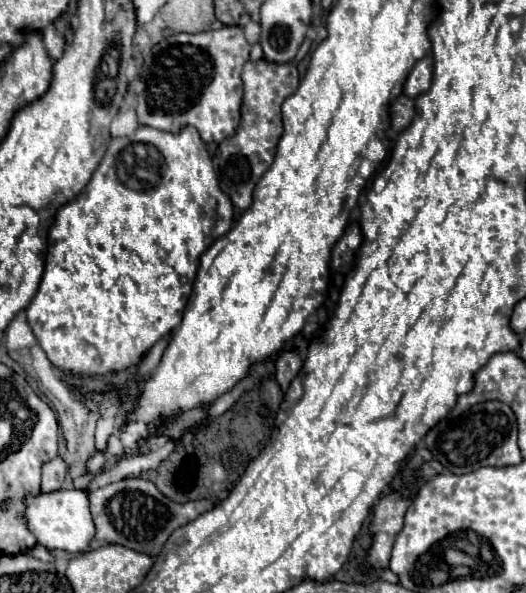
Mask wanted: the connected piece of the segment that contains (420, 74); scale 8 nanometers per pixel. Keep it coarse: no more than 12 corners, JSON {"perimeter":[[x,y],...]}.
{"perimeter":[[427,59],[415,63],[403,93],[417,97],[431,85],[433,67]]}

